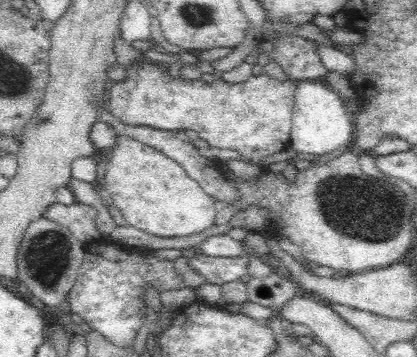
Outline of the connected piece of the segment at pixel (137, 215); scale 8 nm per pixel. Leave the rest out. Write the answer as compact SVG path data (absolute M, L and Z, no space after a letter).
M120 135L110 153L112 161L108 163L106 179L102 183L128 225L158 237L198 235L208 227L214 227L220 205L208 197L200 183L190 179L184 167L174 159L124 135Z

